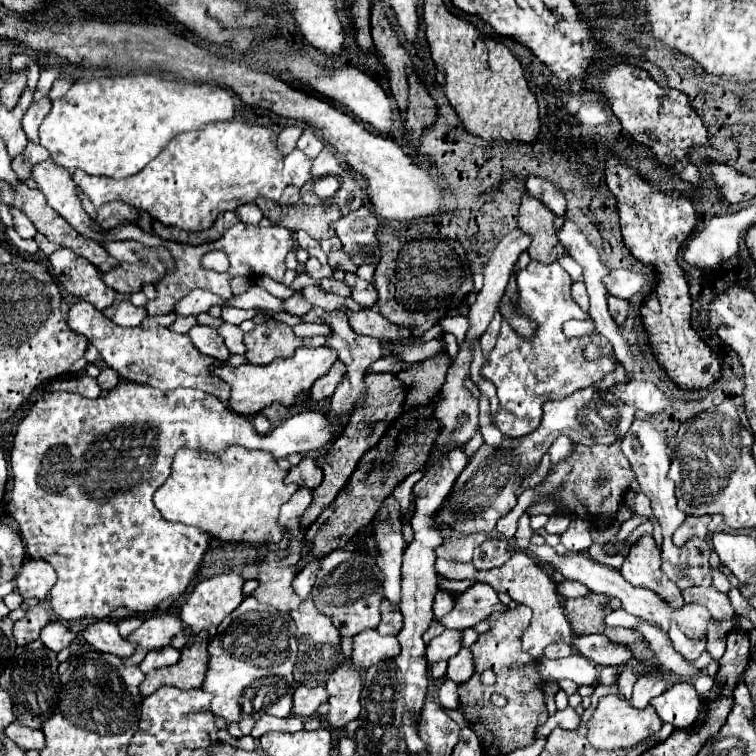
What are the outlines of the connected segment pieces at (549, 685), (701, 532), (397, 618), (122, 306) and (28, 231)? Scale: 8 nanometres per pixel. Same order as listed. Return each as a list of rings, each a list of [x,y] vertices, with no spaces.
[[[546,682],[544,684],[544,690],[546,690],[546,708],[548,708],[548,714],[554,714],[556,712],[554,694],[558,692],[558,684],[556,682]]]
[[[688,516],[684,520],[684,524],[674,532],[672,540],[676,546],[684,546],[684,542],[688,542],[690,538],[706,538],[708,536],[708,522],[710,516]]]
[[[386,598],[382,602],[382,606],[380,606],[380,610],[382,610],[382,622],[380,622],[380,626],[376,630],[380,630],[380,634],[396,636],[400,632],[400,628],[402,628],[402,614],[396,612],[394,606]]]
[[[122,300],[122,302],[116,302],[110,308],[106,308],[104,316],[108,316],[118,326],[138,326],[148,316],[148,312],[146,312],[146,308],[134,306],[130,300]]]
[[[10,208],[10,212],[12,212],[12,216],[14,216],[14,230],[16,230],[22,238],[34,238],[36,228],[34,228],[34,224],[30,222],[30,218],[28,218],[26,214],[22,214],[20,210],[16,210],[16,208]]]

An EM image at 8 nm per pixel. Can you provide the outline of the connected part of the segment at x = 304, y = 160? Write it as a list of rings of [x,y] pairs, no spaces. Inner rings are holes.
[[[292,150],[286,158],[284,158],[284,174],[286,180],[294,186],[304,186],[310,178],[310,170],[312,170],[312,158],[308,158],[302,150]]]

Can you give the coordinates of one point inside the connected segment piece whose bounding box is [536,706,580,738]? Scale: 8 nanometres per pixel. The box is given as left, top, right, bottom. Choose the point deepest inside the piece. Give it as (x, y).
(568, 719)

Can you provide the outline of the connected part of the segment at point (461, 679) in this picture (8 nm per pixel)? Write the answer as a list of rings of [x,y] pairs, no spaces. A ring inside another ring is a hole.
[[[468,648],[460,650],[454,658],[448,660],[448,670],[446,670],[446,676],[456,682],[456,684],[464,684],[468,682],[468,678],[472,676],[472,670],[474,670],[474,658],[470,654]]]

